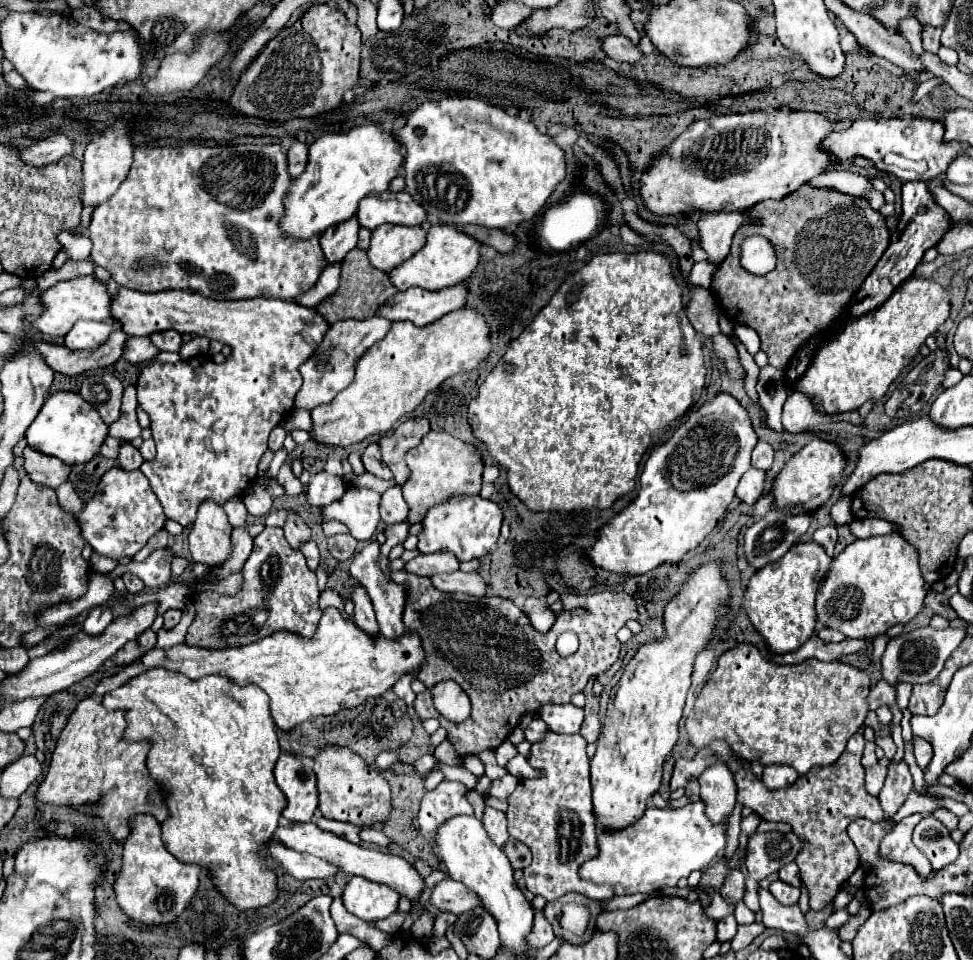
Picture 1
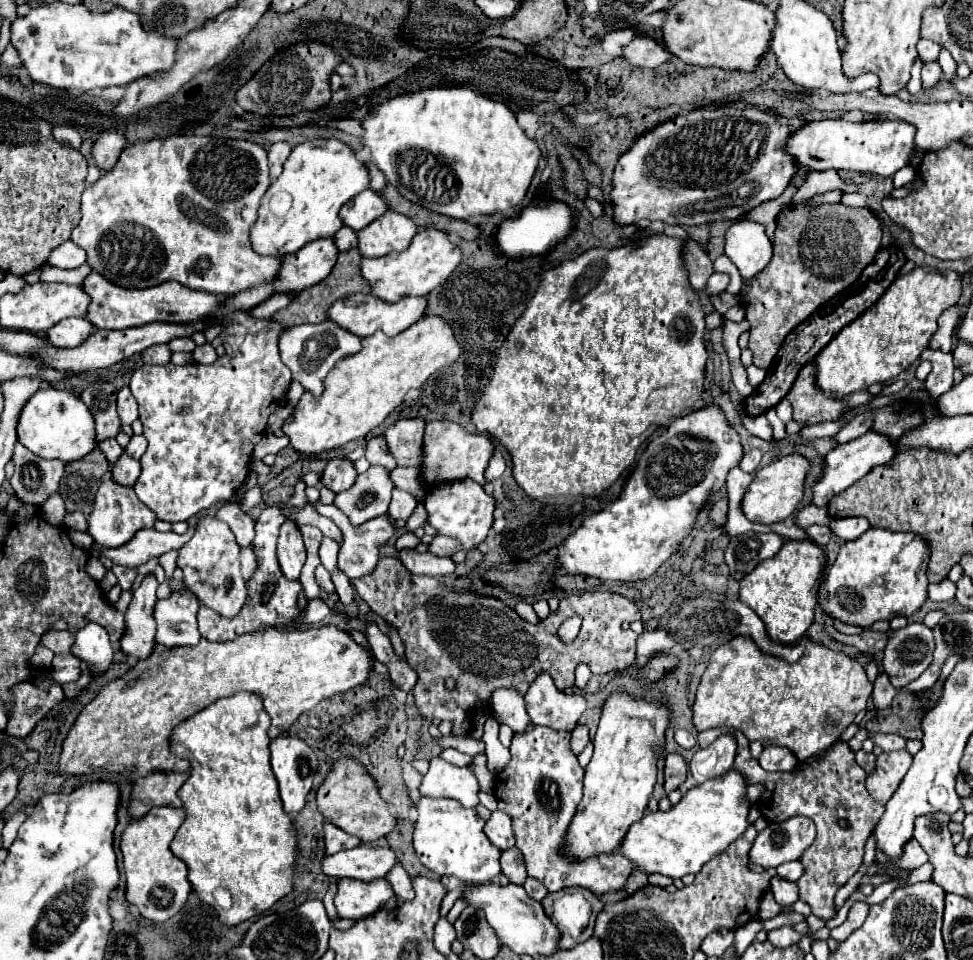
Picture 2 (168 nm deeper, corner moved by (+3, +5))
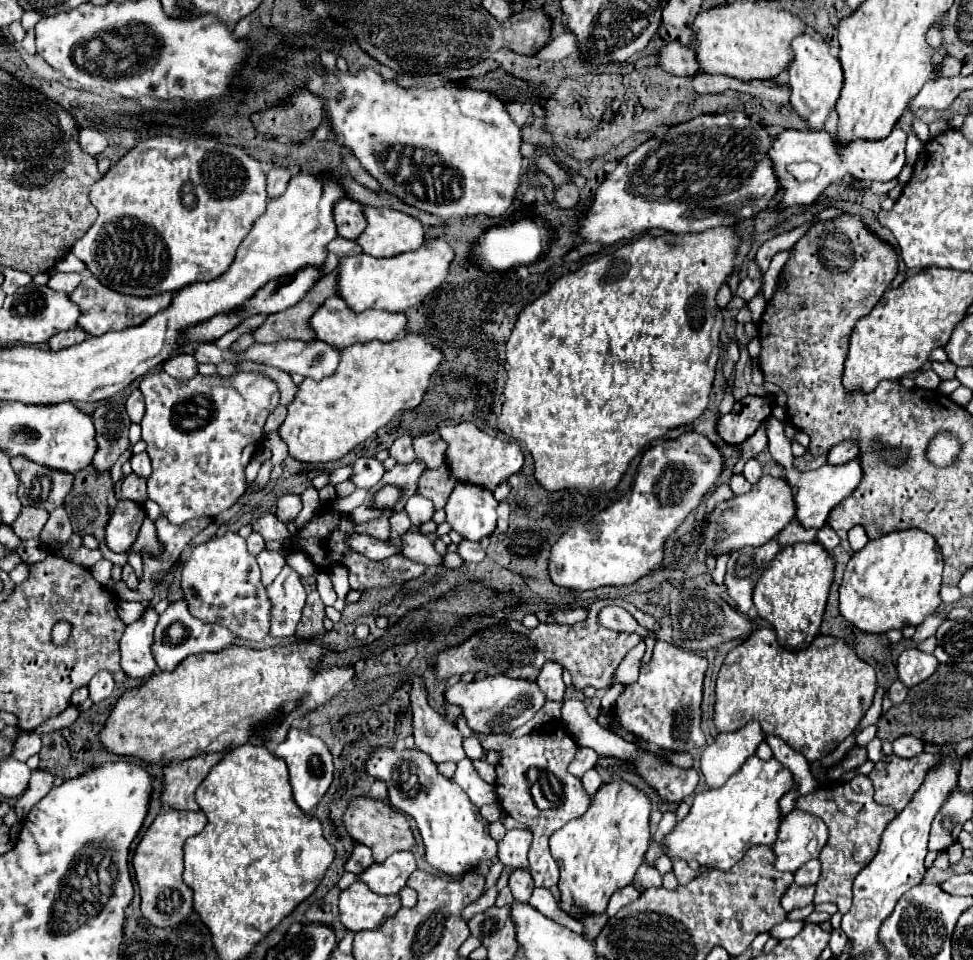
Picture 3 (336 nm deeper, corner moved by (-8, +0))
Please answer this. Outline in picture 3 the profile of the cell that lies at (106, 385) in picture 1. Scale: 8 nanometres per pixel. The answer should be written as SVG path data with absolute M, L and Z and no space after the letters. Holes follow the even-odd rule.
M103 401L93 413L93 423L97 429L97 453L93 457L93 467L97 473L109 471L117 459L131 447L129 443L129 415L125 407L115 401Z

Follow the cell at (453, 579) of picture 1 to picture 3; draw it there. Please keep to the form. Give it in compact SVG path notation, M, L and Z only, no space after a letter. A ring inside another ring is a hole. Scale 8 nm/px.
M407 531L401 535L403 555L415 563L423 563L425 567L439 567L443 557L433 549L433 543L419 531Z

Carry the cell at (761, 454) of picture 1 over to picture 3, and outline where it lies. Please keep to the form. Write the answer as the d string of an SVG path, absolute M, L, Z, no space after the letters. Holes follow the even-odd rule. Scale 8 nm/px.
M749 459L747 463L745 463L745 469L743 469L743 475L745 475L745 479L749 481L749 483L757 483L759 479L761 479L761 465L755 461L755 459Z

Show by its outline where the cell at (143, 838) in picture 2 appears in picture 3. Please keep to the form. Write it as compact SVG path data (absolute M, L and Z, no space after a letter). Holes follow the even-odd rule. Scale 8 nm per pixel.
M165 809L145 831L133 855L135 879L141 889L141 913L155 927L173 927L193 909L193 891L183 883L183 845L191 835L199 835L207 825L203 811Z

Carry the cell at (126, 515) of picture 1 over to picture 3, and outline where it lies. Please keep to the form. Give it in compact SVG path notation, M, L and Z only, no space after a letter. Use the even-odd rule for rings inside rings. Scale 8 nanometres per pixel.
M119 501L105 527L105 543L113 553L127 553L137 539L145 511L133 501Z

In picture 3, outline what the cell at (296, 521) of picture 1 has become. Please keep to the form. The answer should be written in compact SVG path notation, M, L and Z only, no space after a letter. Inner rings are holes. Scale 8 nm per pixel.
M285 565L277 579L267 585L267 593L273 603L271 637L291 637L301 619L301 611L307 597L299 573Z

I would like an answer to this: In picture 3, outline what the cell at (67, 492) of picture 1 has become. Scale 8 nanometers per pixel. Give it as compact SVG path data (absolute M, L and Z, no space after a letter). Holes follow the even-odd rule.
M63 507L55 509L49 515L49 519L41 531L41 539L47 545L55 545L55 543L67 543L71 535L73 535L73 527L71 527L71 521L69 521L65 509Z

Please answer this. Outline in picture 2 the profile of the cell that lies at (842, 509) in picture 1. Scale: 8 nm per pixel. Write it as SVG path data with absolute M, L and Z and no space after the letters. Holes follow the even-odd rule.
M804 506L798 514L796 514L796 524L800 528L808 528L810 524L830 524L830 514L826 510L826 506Z

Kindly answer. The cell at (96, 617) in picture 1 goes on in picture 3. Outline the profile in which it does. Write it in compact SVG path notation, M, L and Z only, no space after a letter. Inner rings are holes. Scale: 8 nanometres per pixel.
M99 671L91 681L89 681L89 699L93 703L101 703L105 697L111 695L115 687L113 675L109 671Z

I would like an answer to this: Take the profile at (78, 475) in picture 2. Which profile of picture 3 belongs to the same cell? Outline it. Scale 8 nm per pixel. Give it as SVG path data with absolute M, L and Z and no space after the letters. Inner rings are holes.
M89 465L83 471L75 473L73 489L65 499L65 511L71 519L73 531L77 535L93 535L101 531L109 521L107 495L111 493L111 475L109 471L97 475Z

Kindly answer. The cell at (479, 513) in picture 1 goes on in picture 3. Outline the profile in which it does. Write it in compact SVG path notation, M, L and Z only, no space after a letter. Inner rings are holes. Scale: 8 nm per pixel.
M459 483L451 493L445 513L447 523L469 541L481 541L495 531L497 501L493 493L479 485Z

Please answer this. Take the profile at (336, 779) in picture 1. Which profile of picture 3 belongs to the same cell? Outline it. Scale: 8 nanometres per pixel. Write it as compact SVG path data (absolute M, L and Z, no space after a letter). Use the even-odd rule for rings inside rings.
M357 797L353 803L349 803L349 807L345 811L345 827L357 843L373 849L373 859L377 863L383 863L389 855L393 855L397 851L411 851L415 845L415 835L409 827L409 821L405 819L405 815L399 811L393 811L389 805L385 805L383 801L377 801L377 799Z

